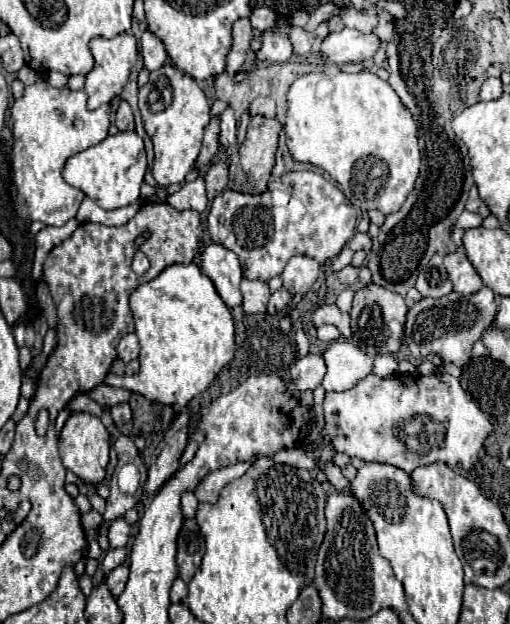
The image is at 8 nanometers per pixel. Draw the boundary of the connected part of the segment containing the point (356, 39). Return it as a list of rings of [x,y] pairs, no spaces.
[[[343,28],[341,32],[329,32],[321,46],[319,58],[343,66],[347,62],[363,62],[375,56],[379,48],[377,34],[361,34],[353,28]]]

